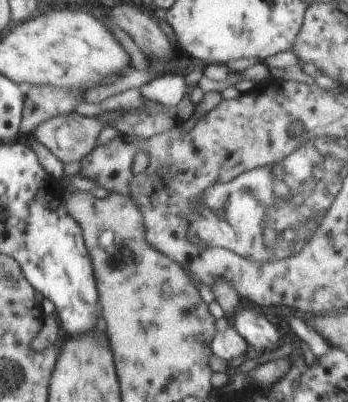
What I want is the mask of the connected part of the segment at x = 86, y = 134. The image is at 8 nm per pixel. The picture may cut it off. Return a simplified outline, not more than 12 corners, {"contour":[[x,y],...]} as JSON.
{"contour":[[73,113],[33,134],[63,164],[83,162],[107,127]]}

